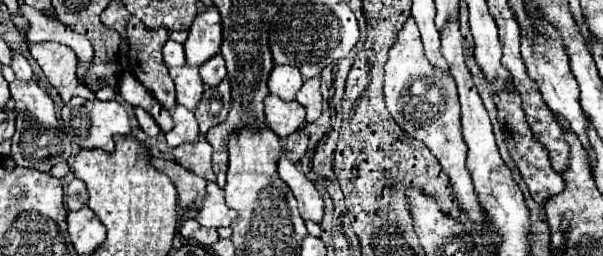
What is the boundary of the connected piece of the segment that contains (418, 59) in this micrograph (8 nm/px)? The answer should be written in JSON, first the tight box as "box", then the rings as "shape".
{"box":[384,18,484,232],"shape":[[[412,18],[404,24],[402,32],[398,34],[394,46],[388,52],[388,62],[384,66],[384,94],[386,94],[386,108],[396,120],[396,124],[412,138],[424,142],[432,154],[438,158],[440,166],[450,178],[456,202],[468,214],[472,224],[482,232],[484,228],[484,212],[476,200],[474,186],[470,174],[466,170],[466,142],[460,132],[460,104],[456,94],[454,78],[434,68],[424,52],[420,42],[418,26]]]}

